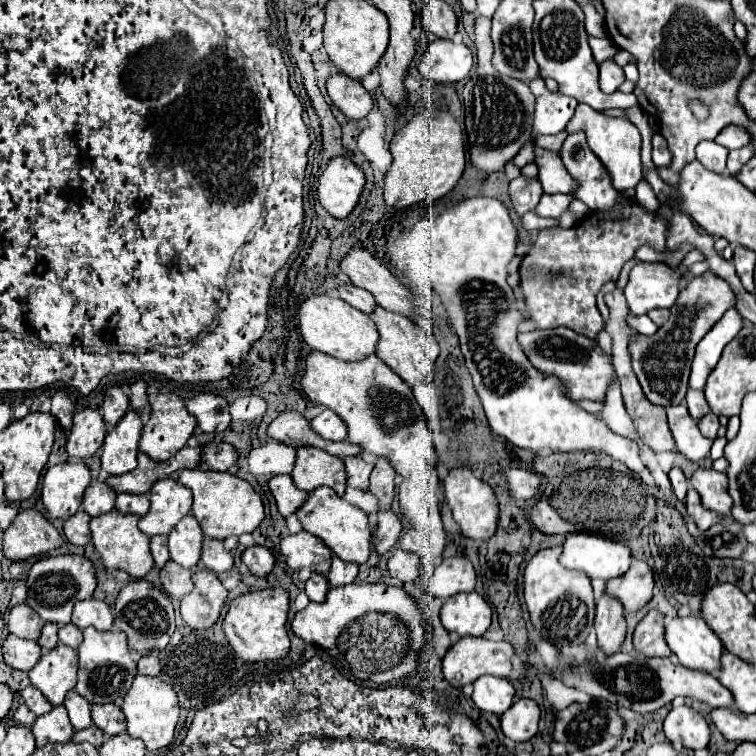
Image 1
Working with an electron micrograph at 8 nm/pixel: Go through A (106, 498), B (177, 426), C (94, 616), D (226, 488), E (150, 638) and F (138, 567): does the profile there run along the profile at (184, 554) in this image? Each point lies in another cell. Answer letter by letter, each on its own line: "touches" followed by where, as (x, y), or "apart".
A: apart
B: apart
C: apart
D: touches (198, 522)
E: apart
F: apart

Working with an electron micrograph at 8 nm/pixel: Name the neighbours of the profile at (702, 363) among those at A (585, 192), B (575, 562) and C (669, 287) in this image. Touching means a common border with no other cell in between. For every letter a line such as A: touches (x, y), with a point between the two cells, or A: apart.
A: apart
B: apart
C: apart

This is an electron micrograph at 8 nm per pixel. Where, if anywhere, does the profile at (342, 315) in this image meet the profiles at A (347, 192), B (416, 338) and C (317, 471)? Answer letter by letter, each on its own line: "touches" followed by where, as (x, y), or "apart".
A: apart
B: touches (377, 331)
C: apart

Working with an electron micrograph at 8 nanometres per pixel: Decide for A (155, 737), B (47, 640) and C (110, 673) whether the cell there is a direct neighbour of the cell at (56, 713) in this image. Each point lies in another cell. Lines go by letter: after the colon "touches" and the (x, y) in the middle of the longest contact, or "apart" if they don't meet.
A: apart
B: apart
C: apart

